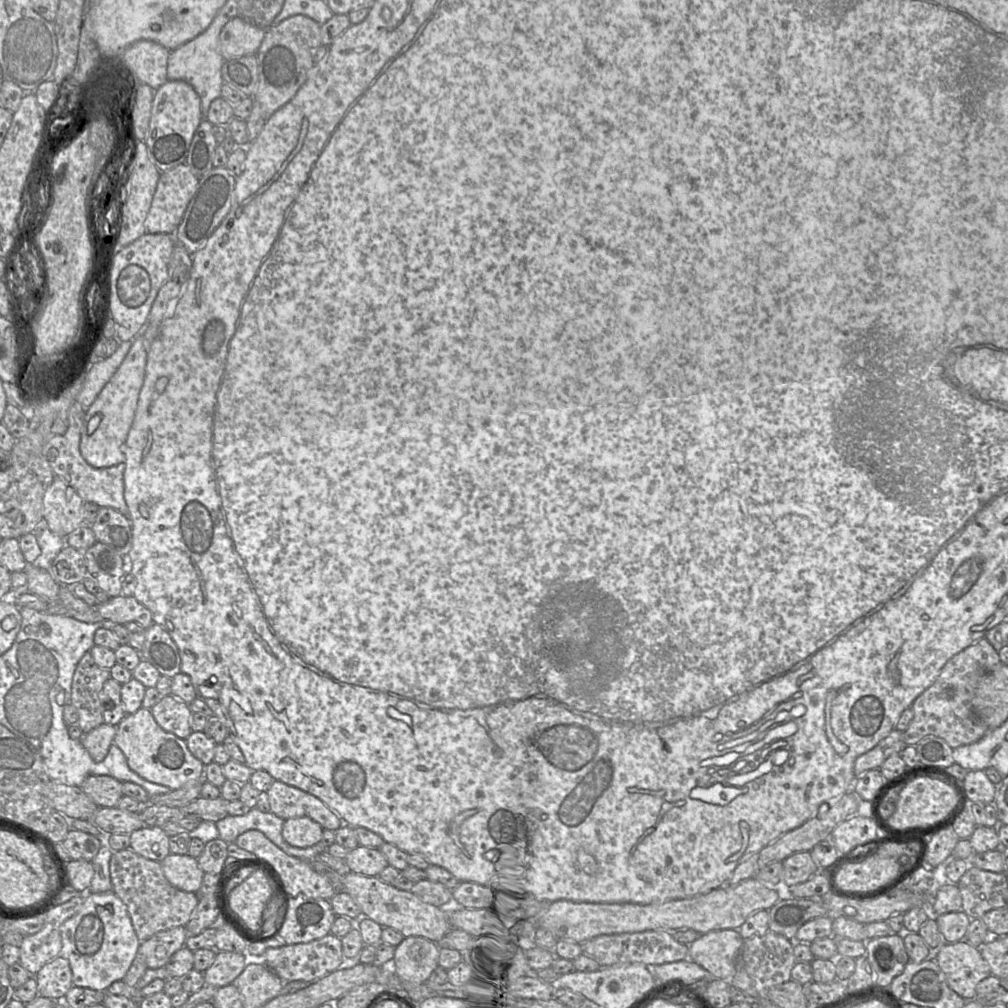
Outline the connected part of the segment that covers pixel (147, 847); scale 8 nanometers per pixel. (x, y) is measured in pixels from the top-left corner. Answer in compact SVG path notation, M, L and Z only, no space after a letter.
M142 827L130 834L130 849L146 859L161 863L170 854L169 839L162 827Z

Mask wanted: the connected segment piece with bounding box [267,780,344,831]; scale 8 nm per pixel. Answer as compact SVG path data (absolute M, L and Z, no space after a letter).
M280 780L274 781L267 790L267 794L269 798L270 812L283 820L306 816L319 823L324 830L331 831L337 831L344 824L341 818L322 800L300 788L286 784Z

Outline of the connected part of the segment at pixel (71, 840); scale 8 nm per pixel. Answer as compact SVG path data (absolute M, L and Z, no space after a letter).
M71 829L62 842L52 842L52 854L66 865L69 861L91 861L102 846L99 838L92 834Z

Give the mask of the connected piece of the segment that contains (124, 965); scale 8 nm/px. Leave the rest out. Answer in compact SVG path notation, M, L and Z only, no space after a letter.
M113 891L82 895L84 902L81 909L61 926L60 956L70 963L73 986L105 991L112 983L125 977L141 941L126 905Z

